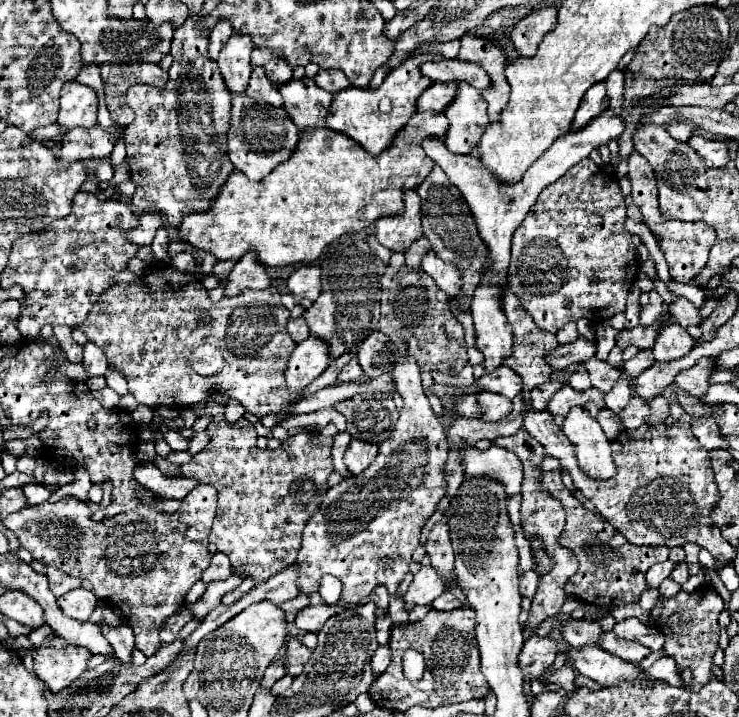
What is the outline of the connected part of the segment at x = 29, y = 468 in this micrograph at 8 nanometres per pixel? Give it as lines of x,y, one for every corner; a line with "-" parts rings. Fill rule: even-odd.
19,455
17,457
17,471
33,477
33,473
35,473
35,459
31,455

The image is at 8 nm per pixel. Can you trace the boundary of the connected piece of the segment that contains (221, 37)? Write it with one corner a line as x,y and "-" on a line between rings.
219,21
219,23
215,25
215,29
209,33
209,57
211,57
213,61
217,61
219,51
223,49
223,45
225,45
225,41
231,37
231,33
233,33
233,29
231,29
229,21

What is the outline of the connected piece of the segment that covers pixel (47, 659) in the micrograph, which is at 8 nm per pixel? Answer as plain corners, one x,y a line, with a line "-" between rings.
55,637
49,643
33,647
33,669
35,669
37,677
41,677
41,681
45,681
45,685
53,693
59,693
61,689
65,689
67,685
71,685
87,669
89,657
91,657
89,649
85,649
81,645
67,643
63,637

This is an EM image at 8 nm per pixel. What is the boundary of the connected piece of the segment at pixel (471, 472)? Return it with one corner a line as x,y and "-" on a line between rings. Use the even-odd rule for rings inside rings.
491,445
487,451
477,451
475,447
469,447
463,451
463,463
467,479
483,475
501,481
509,497
521,491
521,461
515,453
503,447

